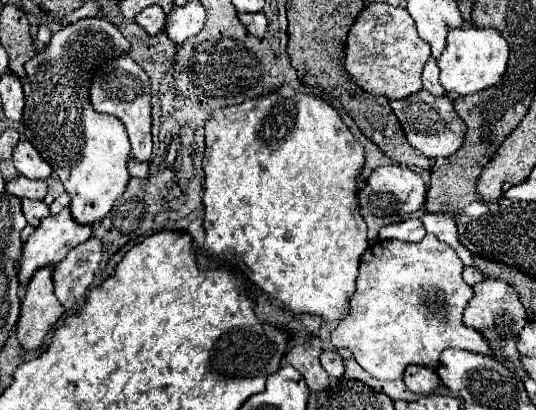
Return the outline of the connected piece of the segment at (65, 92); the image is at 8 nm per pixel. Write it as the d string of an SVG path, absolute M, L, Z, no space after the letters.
M83 18L55 32L47 48L39 50L25 66L25 138L55 168L55 174L71 196L71 216L83 226L101 222L129 182L127 160L131 146L127 130L123 130L117 118L95 114L87 94L95 66L103 60L123 56L129 48L129 42L111 22Z

